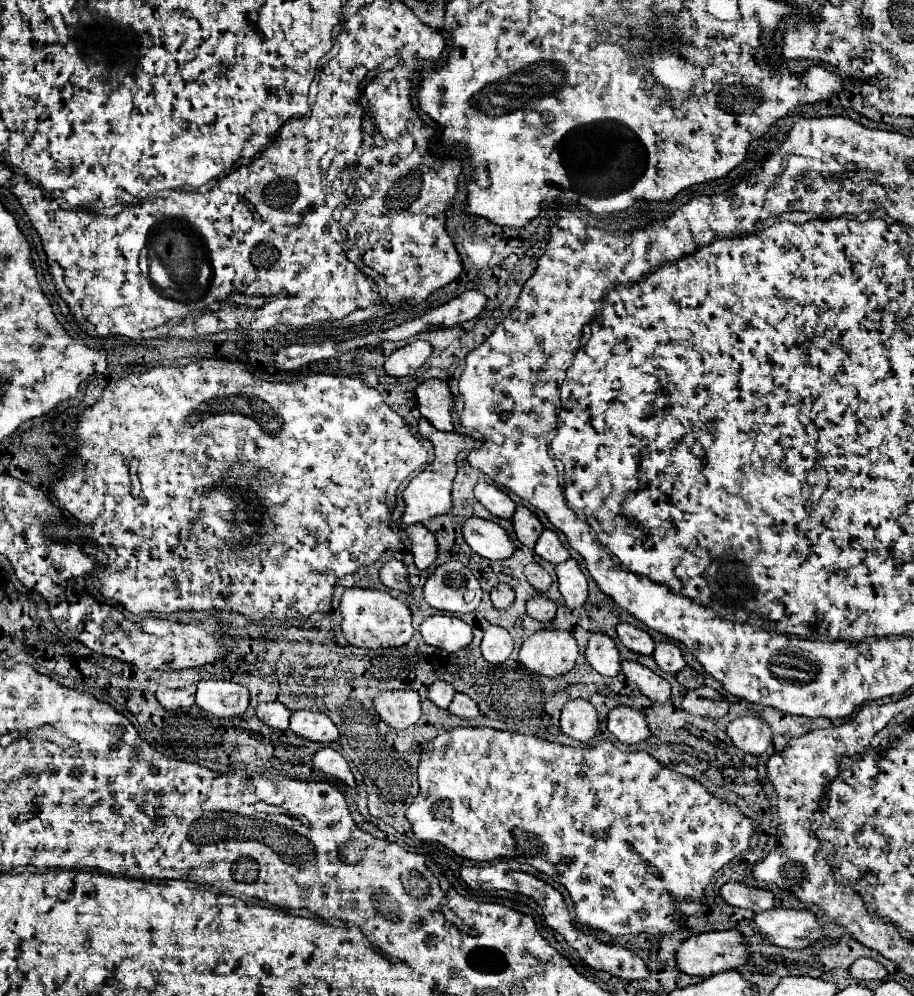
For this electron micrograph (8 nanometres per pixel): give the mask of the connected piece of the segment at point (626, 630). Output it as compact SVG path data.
M627 622L617 626L617 636L625 648L629 648L637 654L651 654L655 648L655 640L645 630L641 630L633 624L627 624Z

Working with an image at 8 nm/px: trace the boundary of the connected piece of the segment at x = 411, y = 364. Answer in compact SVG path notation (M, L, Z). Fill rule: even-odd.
M425 340L411 342L411 344L395 350L389 356L389 360L385 362L385 372L389 376L413 374L431 356L431 352L433 352L433 348L429 342L425 342Z

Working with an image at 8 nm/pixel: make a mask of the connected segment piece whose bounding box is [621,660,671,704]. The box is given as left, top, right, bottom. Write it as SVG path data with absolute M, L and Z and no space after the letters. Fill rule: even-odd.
M625 660L621 662L621 670L625 672L627 680L633 682L641 690L641 694L647 696L649 700L655 700L659 704L671 700L671 684L653 670L649 670L647 666Z

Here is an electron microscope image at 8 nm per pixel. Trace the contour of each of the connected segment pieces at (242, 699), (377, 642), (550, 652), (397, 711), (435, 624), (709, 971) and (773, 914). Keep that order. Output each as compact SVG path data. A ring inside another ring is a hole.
M205 680L197 684L197 706L211 716L241 716L249 706L249 692L235 682Z
M347 588L341 598L343 614L343 634L349 644L359 648L393 648L403 646L413 638L411 610L383 590L365 590L365 588Z
M539 630L525 638L519 656L525 668L555 678L573 670L577 660L577 642L571 632Z
M383 692L373 702L381 720L395 730L405 730L413 726L421 716L421 700L417 692Z
M437 614L425 618L419 626L419 632L429 646L435 646L449 654L467 648L473 640L471 626L461 618L449 614Z
M715 930L715 932L705 932L683 940L675 950L675 958L681 972L707 978L707 976L743 966L745 960L749 958L749 952L747 952L747 946L743 944L743 936L737 930Z
M773 908L753 918L759 934L773 946L803 950L823 938L823 928L817 924L817 916L809 910L783 910Z

